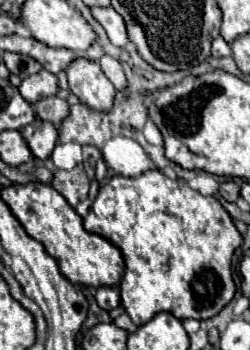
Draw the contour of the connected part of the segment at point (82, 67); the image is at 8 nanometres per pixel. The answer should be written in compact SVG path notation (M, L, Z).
M77 57L65 69L69 91L97 111L109 111L115 97L113 83L105 77L97 61Z

